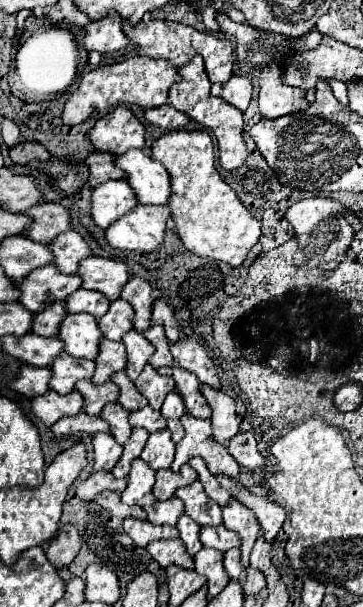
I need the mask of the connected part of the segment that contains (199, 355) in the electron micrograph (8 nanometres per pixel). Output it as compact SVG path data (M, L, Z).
M193 338L179 340L177 344L171 344L171 354L177 362L177 366L193 372L201 384L207 384L211 388L219 388L219 376L213 360L209 358L207 350Z

